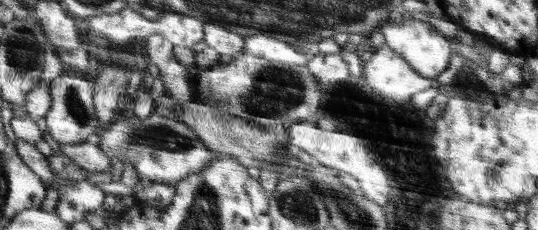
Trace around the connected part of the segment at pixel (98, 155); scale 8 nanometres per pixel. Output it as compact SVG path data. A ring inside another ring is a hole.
M95 139L81 144L59 143L60 151L76 163L82 172L104 173L111 171L112 161L104 155Z

